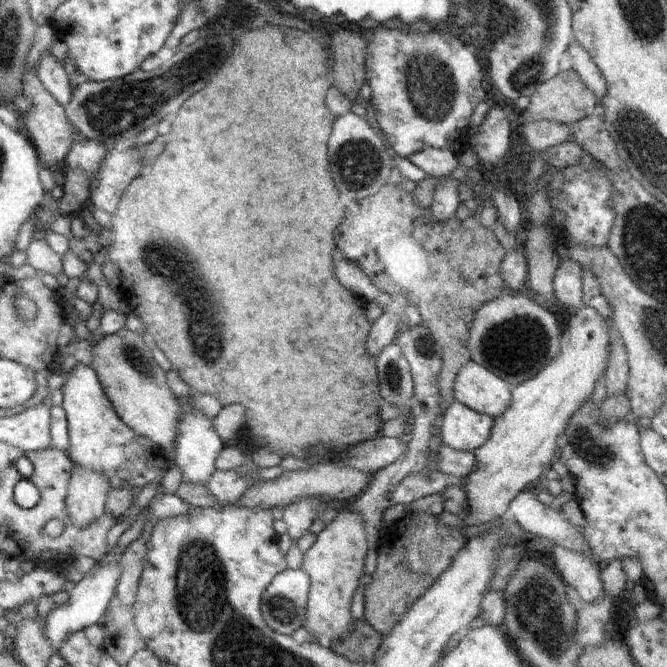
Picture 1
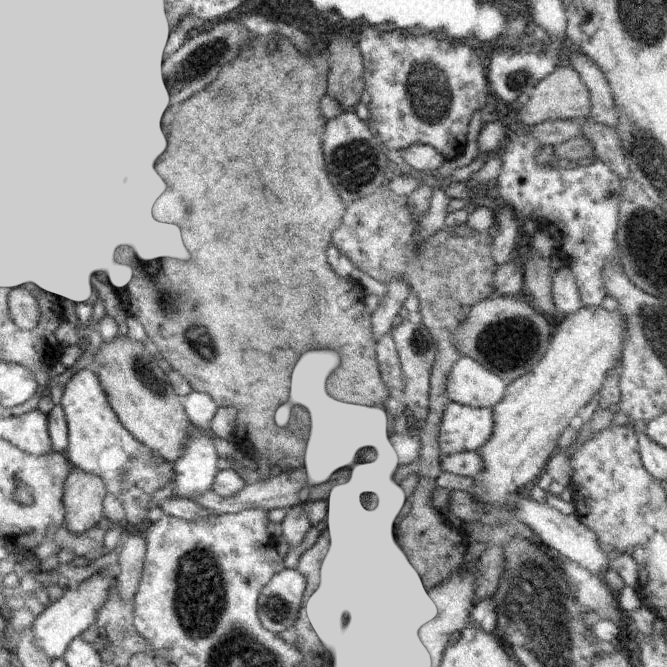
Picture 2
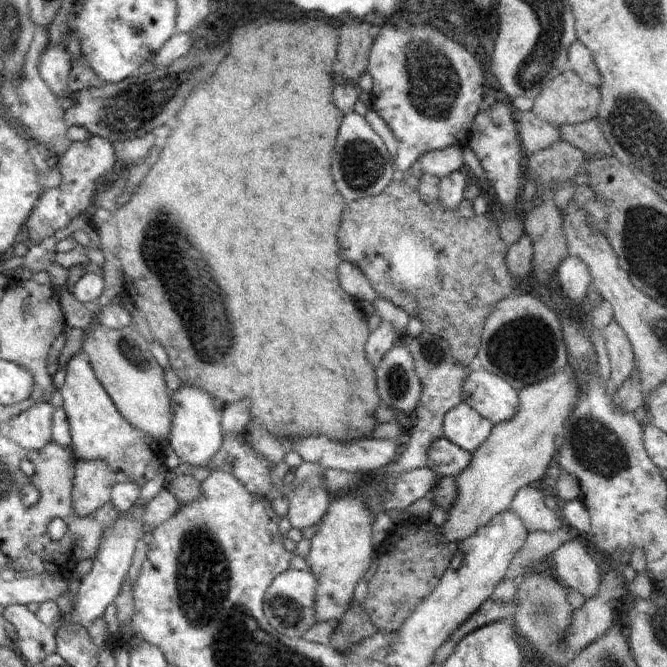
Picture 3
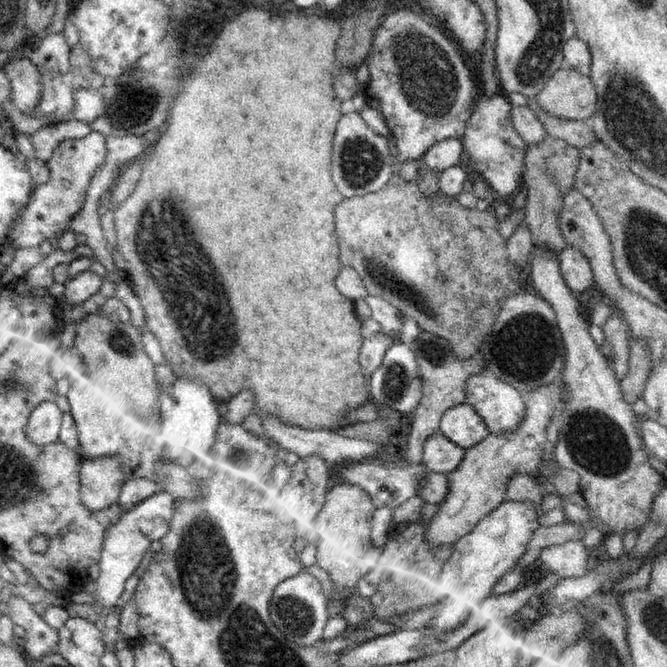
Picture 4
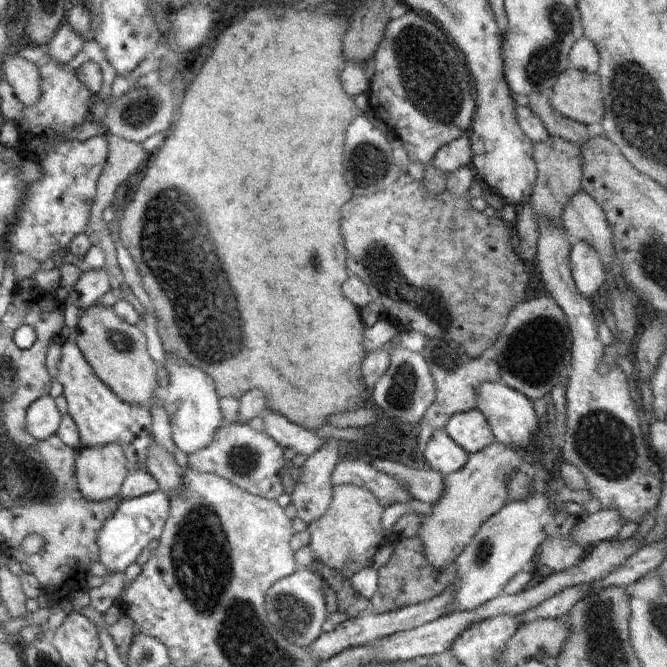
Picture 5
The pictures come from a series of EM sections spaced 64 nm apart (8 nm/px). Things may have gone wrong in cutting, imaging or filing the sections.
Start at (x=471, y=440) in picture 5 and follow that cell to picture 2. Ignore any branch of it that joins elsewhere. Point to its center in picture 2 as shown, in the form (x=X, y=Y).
(x=464, y=428)

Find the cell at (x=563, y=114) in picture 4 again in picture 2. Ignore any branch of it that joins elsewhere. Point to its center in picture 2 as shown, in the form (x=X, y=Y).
(x=561, y=96)

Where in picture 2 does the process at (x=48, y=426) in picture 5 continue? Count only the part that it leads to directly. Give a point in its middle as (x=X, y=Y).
(x=30, y=433)

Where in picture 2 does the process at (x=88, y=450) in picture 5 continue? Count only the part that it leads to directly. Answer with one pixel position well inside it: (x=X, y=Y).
(x=84, y=494)

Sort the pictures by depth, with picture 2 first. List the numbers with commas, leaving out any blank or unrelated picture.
2, 1, 3, 4, 5

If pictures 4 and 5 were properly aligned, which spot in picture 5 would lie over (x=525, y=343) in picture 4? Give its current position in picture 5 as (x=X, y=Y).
(x=530, y=346)

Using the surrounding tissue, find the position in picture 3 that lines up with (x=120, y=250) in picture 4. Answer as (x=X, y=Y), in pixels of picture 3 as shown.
(x=125, y=253)

